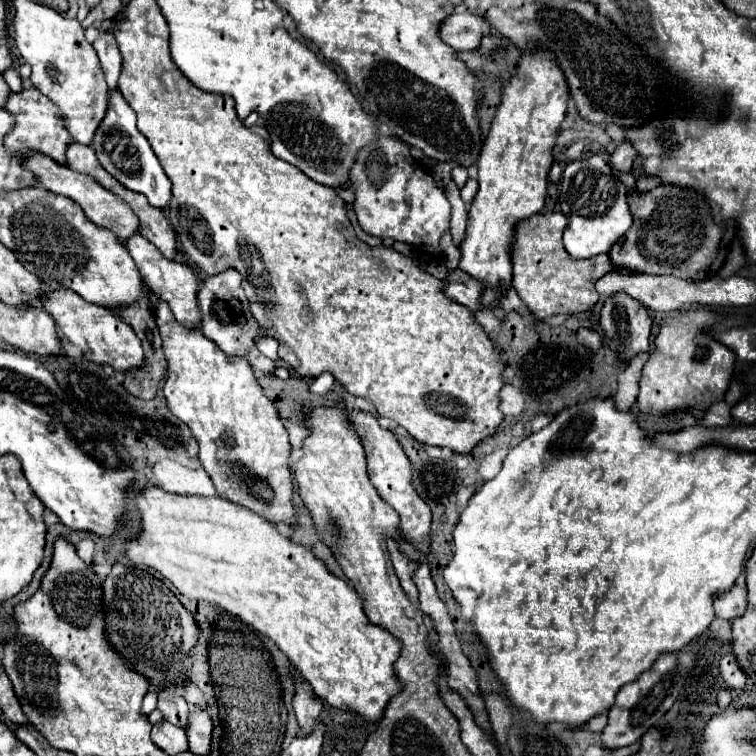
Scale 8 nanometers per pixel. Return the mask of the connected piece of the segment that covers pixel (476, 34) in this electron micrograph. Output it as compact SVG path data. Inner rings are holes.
M464 11L464 13L452 13L440 29L440 37L456 51L474 51L480 47L480 41L484 35L492 35L492 25L486 23L484 17Z

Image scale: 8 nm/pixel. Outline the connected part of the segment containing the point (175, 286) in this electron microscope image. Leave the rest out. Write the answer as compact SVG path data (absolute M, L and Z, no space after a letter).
M136 235L136 239L128 241L128 253L132 255L132 259L136 261L144 283L162 299L170 305L174 317L178 323L182 323L186 329L200 329L202 323L202 311L198 307L198 279L192 273L190 267L176 263L176 261L168 261L164 259L164 255L160 255L160 251L156 251L156 247L152 247L142 235Z

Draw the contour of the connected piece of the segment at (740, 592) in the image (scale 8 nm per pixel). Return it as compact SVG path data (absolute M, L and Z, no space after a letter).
M734 585L732 591L720 595L714 603L714 611L718 619L726 619L732 621L740 615L744 615L746 611L746 591L740 585Z

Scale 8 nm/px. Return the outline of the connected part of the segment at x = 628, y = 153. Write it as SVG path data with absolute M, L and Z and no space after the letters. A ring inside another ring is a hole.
M622 143L614 153L612 153L612 157L610 157L610 161L612 161L612 167L616 169L616 171L630 171L632 169L632 163L634 163L634 159L636 159L636 149L630 145L630 143Z

